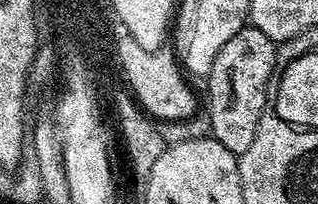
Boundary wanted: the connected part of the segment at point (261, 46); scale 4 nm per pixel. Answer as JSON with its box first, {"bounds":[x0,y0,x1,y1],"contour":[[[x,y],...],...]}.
{"bounds":[207,24,277,156],"contour":[[[246,24],[242,30],[235,32],[235,36],[231,36],[231,40],[227,40],[227,44],[223,44],[219,56],[215,56],[215,64],[209,75],[207,75],[207,82],[209,82],[208,133],[232,154],[239,156],[243,152],[247,152],[247,148],[251,148],[251,140],[255,140],[259,120],[267,112],[265,93],[268,92],[269,94],[271,90],[269,77],[272,76],[273,70],[276,71],[277,69],[277,48],[275,43],[267,36],[263,36],[263,32],[259,32],[252,24]]]}

